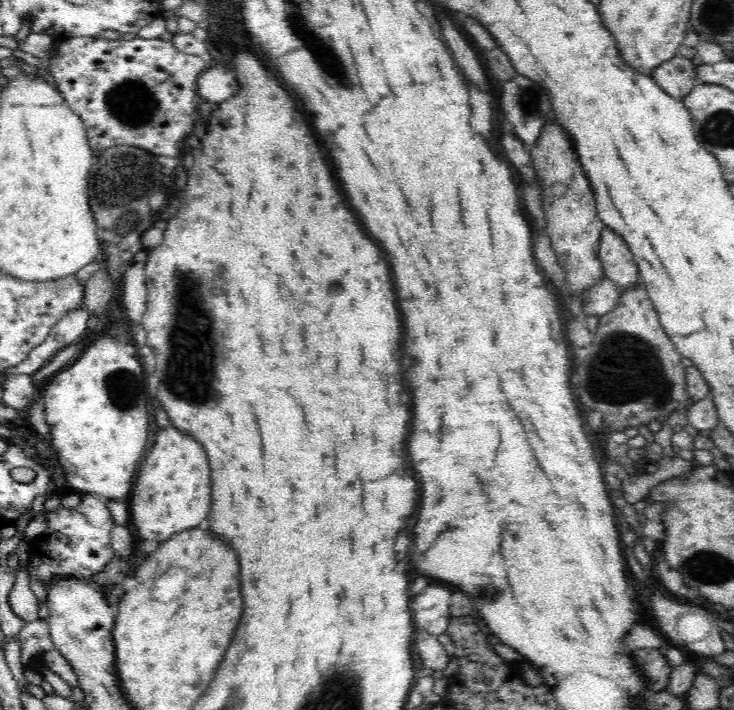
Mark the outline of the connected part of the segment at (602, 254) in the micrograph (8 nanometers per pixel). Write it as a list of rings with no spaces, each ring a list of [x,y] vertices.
[[[607,227],[600,234],[599,259],[605,277],[622,292],[637,284],[639,271],[632,251],[619,234]]]

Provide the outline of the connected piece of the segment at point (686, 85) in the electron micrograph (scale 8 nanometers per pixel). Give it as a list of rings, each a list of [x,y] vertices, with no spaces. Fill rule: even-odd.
[[[676,54],[670,60],[663,62],[660,67],[652,70],[652,77],[666,94],[682,100],[698,82],[697,68],[692,59]]]

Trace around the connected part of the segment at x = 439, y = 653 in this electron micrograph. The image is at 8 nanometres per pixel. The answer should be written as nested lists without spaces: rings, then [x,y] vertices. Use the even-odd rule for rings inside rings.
[[[418,630],[413,644],[423,662],[423,668],[432,668],[435,675],[441,674],[447,668],[449,655],[444,651],[444,647],[436,635],[428,631]]]

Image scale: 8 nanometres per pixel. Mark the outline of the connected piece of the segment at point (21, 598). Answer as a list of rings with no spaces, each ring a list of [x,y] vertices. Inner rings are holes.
[[[22,565],[14,572],[16,575],[14,586],[9,594],[9,603],[16,617],[32,622],[39,618],[39,601],[30,589],[30,575],[28,567]]]

